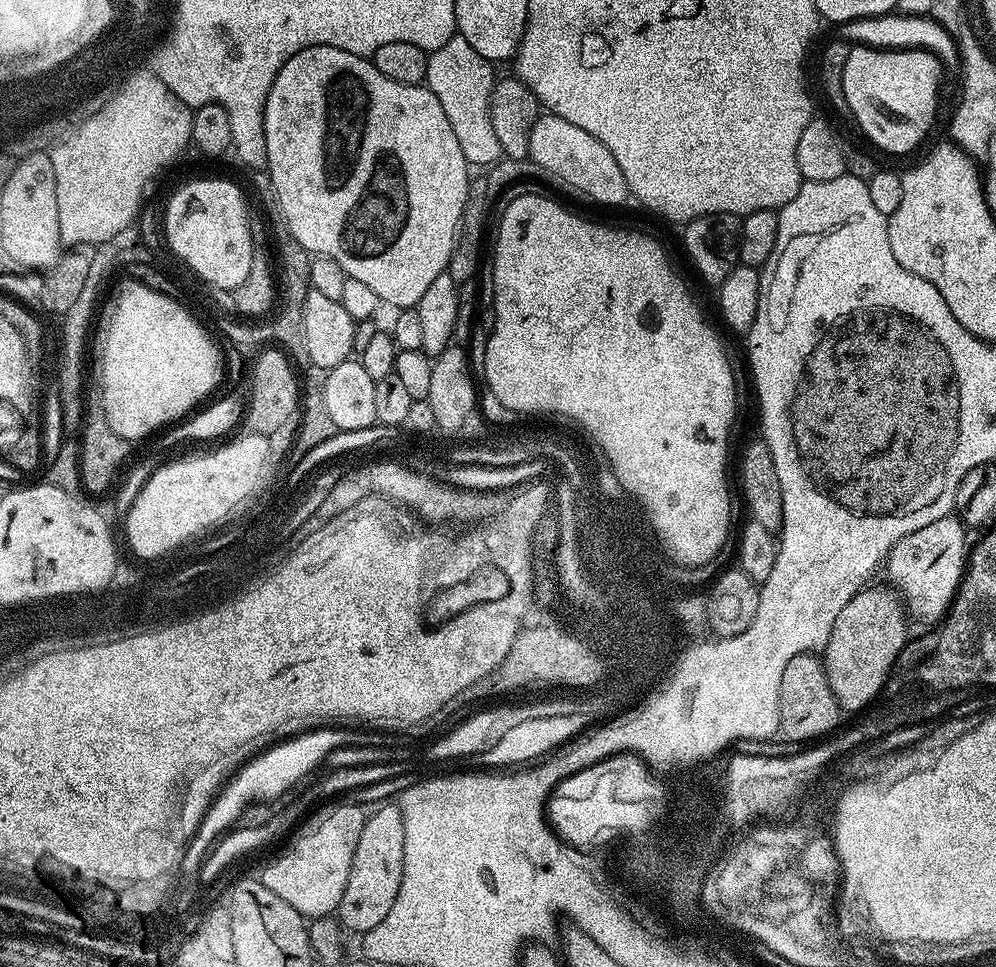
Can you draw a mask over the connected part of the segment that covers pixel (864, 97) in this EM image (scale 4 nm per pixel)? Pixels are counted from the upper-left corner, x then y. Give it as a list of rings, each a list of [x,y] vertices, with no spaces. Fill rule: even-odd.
[[[849,47],[846,70],[842,70],[844,104],[872,144],[900,156],[916,148],[932,128],[936,116],[936,91],[942,65],[930,52],[918,48],[885,50]]]

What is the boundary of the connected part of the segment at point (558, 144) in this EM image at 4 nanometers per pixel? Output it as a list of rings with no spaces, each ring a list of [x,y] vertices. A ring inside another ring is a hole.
[[[540,114],[537,117],[529,131],[527,159],[542,166],[545,173],[562,178],[569,189],[577,188],[578,191],[585,192],[590,199],[597,200],[600,204],[620,204],[624,199],[629,199],[628,183],[622,174],[622,166],[618,166],[618,162],[614,162],[614,154],[610,154],[610,150],[606,150],[606,146],[602,142],[598,142],[598,138],[594,138],[594,134],[586,134],[586,130],[582,130],[582,126],[574,126],[574,122],[566,122],[566,118],[561,116]]]

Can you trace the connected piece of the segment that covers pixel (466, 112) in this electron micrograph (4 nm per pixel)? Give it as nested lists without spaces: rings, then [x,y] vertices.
[[[459,34],[452,36],[446,46],[431,53],[428,58],[428,78],[426,86],[442,102],[442,110],[446,110],[446,118],[450,118],[450,126],[454,126],[454,135],[458,138],[458,146],[462,146],[462,154],[469,165],[484,164],[491,166],[501,159],[500,142],[502,136],[496,132],[492,121],[492,88],[498,81],[497,74],[492,73],[493,61],[482,58],[466,38]]]

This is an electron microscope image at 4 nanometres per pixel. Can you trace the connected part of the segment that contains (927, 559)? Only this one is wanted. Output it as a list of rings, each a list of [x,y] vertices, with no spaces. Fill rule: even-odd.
[[[955,515],[943,516],[938,522],[930,522],[930,526],[922,526],[922,530],[899,540],[888,555],[888,576],[893,585],[900,584],[907,611],[928,624],[946,616],[957,599],[966,567],[964,532],[965,525]]]

